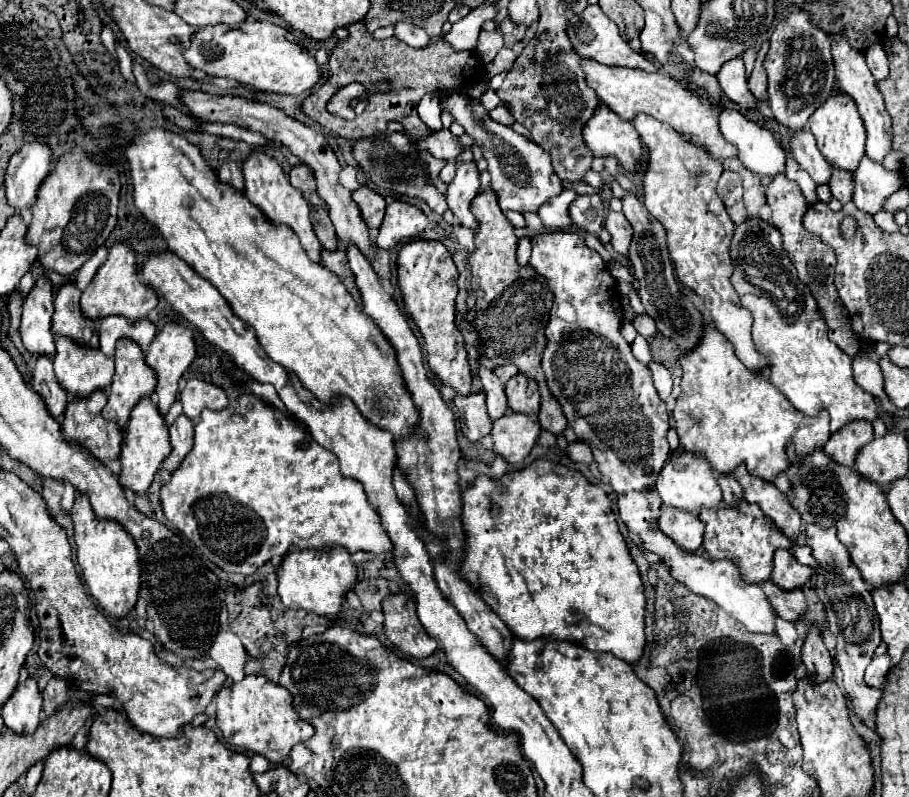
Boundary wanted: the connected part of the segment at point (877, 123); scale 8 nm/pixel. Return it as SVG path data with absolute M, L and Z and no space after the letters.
M829 34L829 38L831 38L831 54L833 54L833 64L835 64L835 80L839 84L839 90L851 94L851 98L857 102L859 114L861 114L865 130L867 130L865 152L871 160L881 162L885 158L885 154L891 150L891 118L885 110L883 96L879 94L879 90L875 86L875 78L873 78L871 70L867 68L865 56L849 44L847 36L845 34Z

